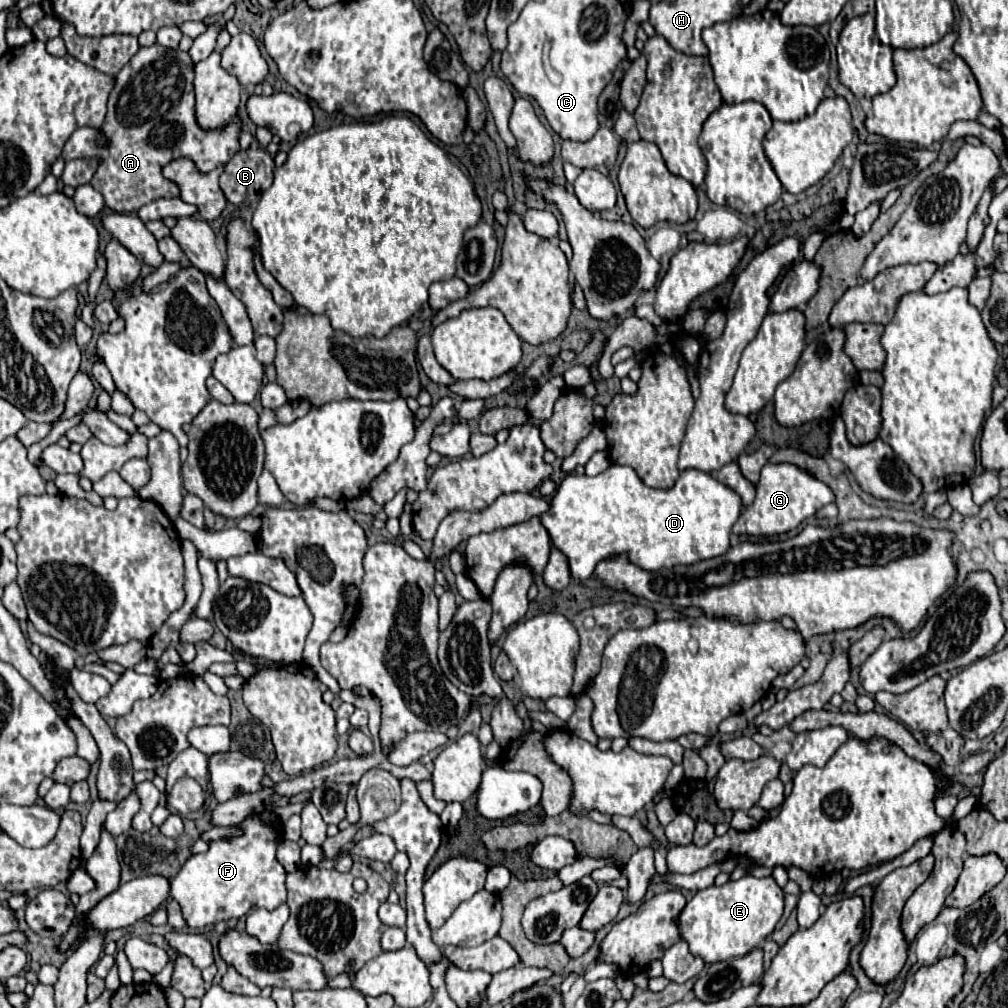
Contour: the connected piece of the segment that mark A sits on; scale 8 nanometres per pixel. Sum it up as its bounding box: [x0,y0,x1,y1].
[63,43,241,213]

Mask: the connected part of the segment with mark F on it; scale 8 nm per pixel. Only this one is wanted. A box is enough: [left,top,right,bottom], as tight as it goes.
[171,811,287,929]

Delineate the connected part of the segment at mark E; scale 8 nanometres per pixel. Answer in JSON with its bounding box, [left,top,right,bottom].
[677,875,783,963]

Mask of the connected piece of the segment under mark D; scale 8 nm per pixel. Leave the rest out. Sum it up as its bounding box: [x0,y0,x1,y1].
[541,463,741,581]

